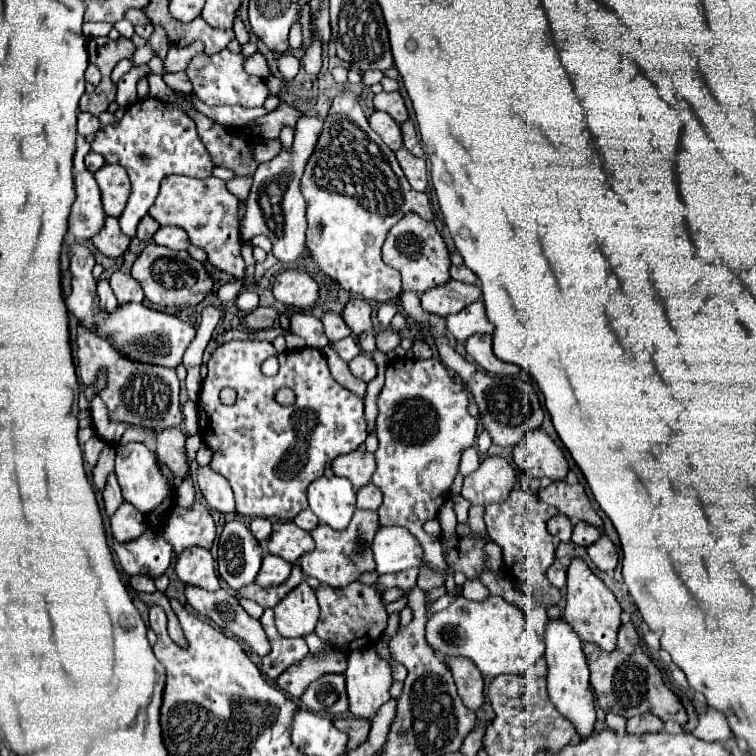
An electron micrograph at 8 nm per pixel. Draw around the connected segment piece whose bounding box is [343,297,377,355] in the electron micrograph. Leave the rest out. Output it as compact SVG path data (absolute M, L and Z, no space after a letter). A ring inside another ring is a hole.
M349 299L343 309L343 319L349 325L349 329L357 335L357 341L363 351L375 353L375 331L371 325L371 305L365 299Z

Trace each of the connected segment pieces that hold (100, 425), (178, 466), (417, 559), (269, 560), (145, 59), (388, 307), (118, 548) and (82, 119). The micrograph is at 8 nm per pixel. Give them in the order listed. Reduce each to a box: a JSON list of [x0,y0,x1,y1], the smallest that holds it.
[[89,397,133,447],[157,427,187,477],[371,527,423,575],[255,553,291,587],[131,45,157,67],[377,303,399,328],[113,529,173,577],[77,113,101,137]]

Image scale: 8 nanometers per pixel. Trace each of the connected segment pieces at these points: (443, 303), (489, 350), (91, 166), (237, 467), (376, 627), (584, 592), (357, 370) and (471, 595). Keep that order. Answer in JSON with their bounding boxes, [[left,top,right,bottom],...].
[[421,281,483,317],[465,333,521,375],[85,151,105,173],[199,341,367,521],[315,583,387,649],[563,557,621,651],[349,353,377,383],[461,579,491,601]]

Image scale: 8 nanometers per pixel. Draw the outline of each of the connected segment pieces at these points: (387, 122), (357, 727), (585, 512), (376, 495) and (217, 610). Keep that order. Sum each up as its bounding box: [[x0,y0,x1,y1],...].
[[369,111,403,151],[333,717,369,749],[537,481,603,527],[357,483,383,511],[185,585,269,657]]

